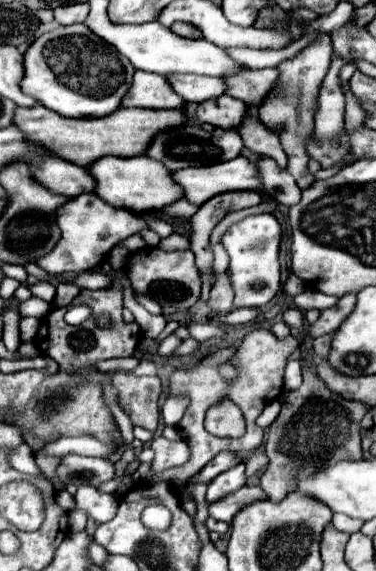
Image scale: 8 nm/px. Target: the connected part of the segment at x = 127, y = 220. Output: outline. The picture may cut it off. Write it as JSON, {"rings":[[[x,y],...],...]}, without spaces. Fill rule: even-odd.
{"rings":[[[82,193],[74,199],[70,199],[64,207],[58,209],[58,219],[56,221],[58,221],[58,227],[62,231],[62,239],[48,255],[44,255],[36,261],[42,269],[46,269],[52,275],[66,273],[66,271],[84,271],[88,267],[94,267],[94,265],[102,263],[108,257],[110,249],[118,241],[142,231],[144,227],[150,227],[160,237],[168,237],[174,231],[174,227],[166,221],[154,221],[152,225],[146,225],[132,211],[110,207],[110,203],[106,203],[104,199],[98,199],[98,195],[94,195],[94,193]]]}

